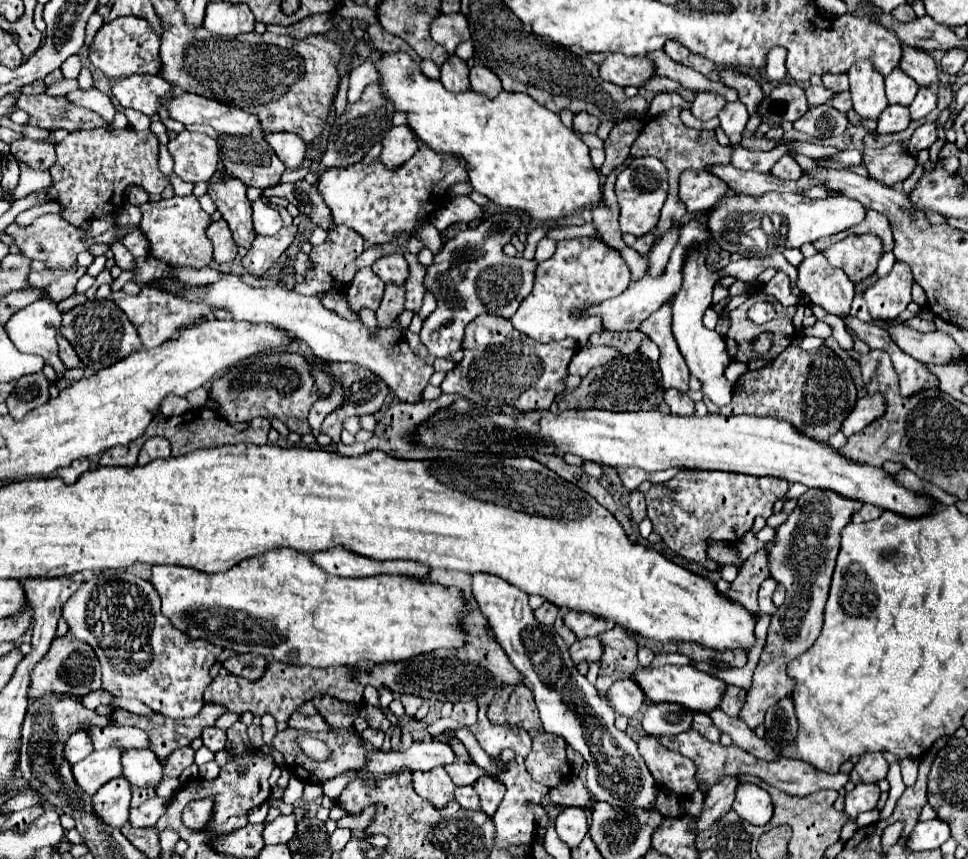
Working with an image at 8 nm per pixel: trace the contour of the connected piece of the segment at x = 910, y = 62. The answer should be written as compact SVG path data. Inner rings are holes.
M902 45L904 47L904 55L900 59L900 69L910 75L920 87L930 87L930 85L938 85L938 71L936 71L936 63L934 59L920 49L914 49L910 45Z

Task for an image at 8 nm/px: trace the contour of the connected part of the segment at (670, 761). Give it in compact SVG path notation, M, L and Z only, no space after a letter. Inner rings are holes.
M650 735L640 739L638 751L644 757L652 777L668 793L692 795L698 789L696 765L688 757L666 749L656 737Z

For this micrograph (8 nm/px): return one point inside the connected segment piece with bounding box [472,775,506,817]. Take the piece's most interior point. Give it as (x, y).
(490, 792)

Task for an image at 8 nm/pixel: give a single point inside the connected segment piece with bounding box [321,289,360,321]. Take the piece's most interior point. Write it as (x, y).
(333, 300)

